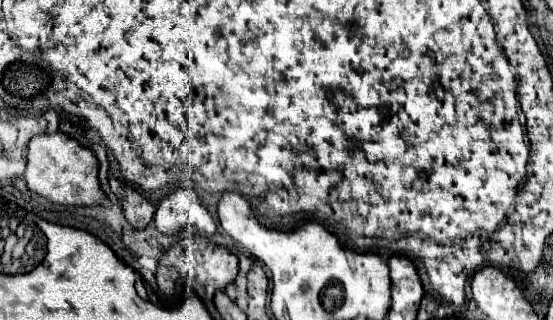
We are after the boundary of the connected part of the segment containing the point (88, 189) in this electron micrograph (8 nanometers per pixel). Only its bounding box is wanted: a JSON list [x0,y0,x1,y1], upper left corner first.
[25,132,105,206]

